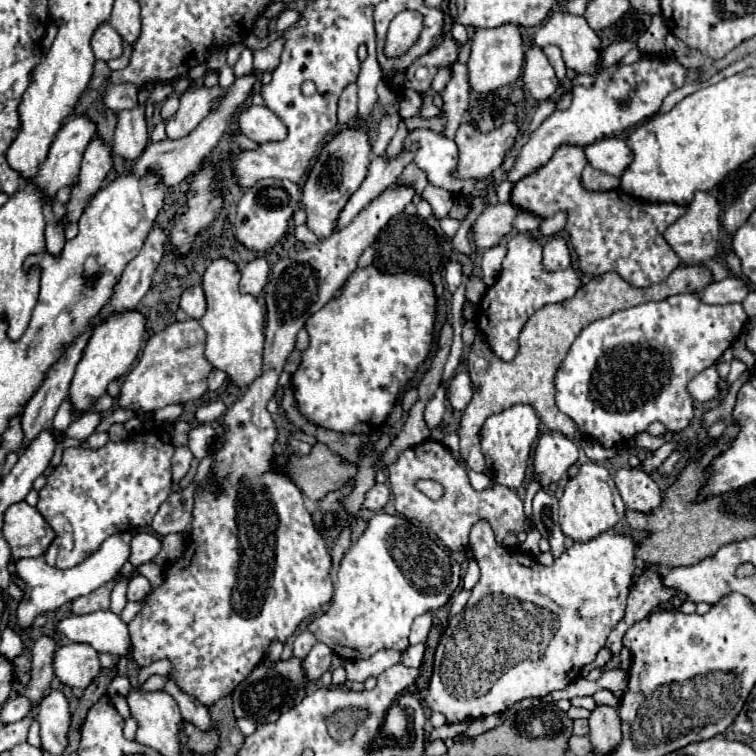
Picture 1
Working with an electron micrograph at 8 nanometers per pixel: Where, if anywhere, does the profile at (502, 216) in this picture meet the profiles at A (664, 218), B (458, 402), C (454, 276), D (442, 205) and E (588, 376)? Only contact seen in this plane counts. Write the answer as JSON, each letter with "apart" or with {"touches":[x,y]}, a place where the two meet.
{"A":{"touches":[515,206]},"B":"apart","C":"apart","D":"apart","E":"apart"}

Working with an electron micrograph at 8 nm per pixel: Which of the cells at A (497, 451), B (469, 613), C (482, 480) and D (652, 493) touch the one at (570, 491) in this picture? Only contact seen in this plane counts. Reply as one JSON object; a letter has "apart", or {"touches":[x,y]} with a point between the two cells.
{"A":"apart","B":{"touches":[590,538]},"C":"apart","D":{"touches":[619,492]}}

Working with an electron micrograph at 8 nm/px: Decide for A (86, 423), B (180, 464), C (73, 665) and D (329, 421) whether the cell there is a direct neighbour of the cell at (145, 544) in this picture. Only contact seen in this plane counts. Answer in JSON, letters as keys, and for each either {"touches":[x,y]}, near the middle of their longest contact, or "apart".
{"A":"apart","B":"apart","C":"apart","D":"apart"}

